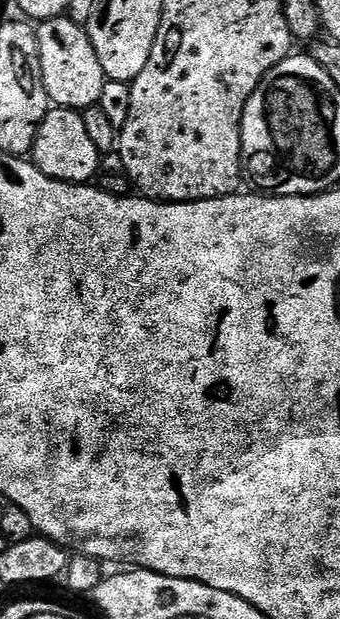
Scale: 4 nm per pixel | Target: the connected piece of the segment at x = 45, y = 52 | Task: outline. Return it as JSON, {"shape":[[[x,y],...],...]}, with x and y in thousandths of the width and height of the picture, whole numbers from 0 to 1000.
{"shape":[[[176,27],[168,31],[129,31],[124,36],[112,39],[109,55],[115,60],[115,116],[121,118],[121,124],[126,126],[126,132],[138,136],[141,149],[162,150],[162,147],[176,147],[179,152],[197,153],[209,147],[209,139],[221,134],[221,155],[212,160],[203,160],[206,171],[224,176],[247,176],[262,171],[274,171],[288,168],[291,158],[297,157],[297,150],[303,149],[303,139],[315,136],[315,121],[297,111],[297,99],[285,92],[285,79],[274,79],[274,66],[268,65],[259,45],[247,42],[241,37],[221,37],[206,27]]]}

